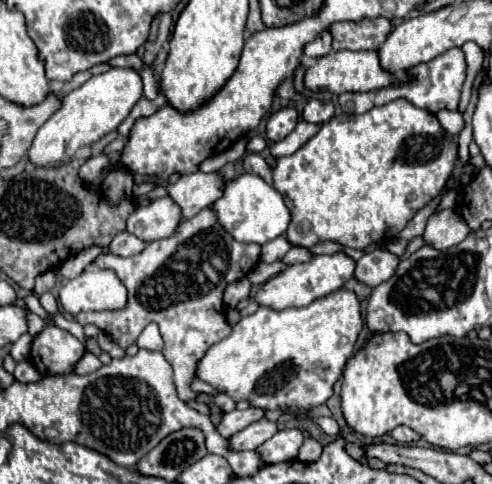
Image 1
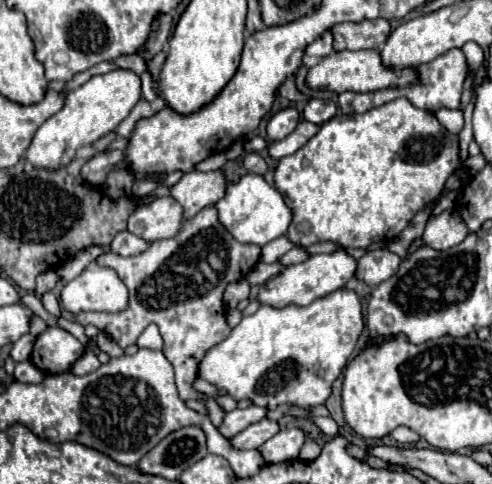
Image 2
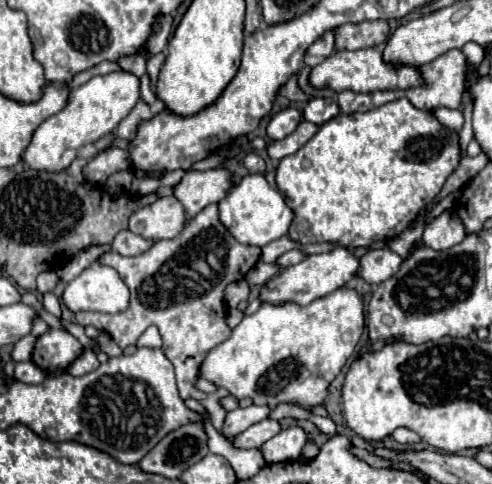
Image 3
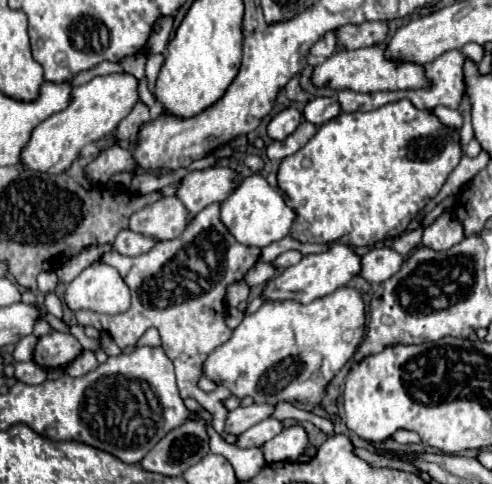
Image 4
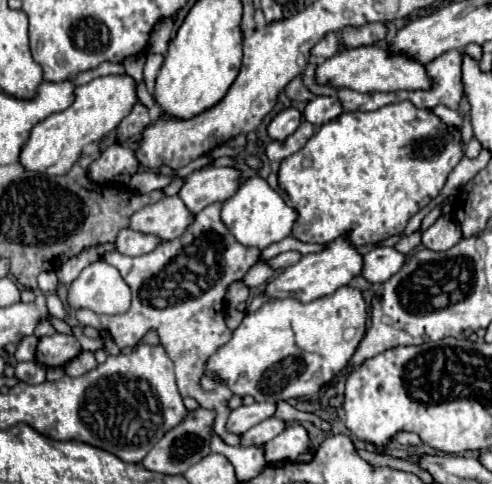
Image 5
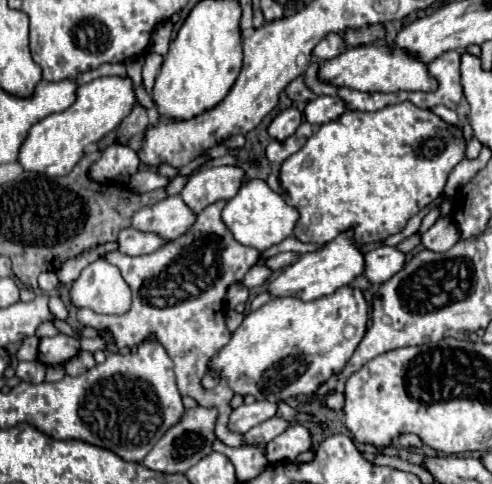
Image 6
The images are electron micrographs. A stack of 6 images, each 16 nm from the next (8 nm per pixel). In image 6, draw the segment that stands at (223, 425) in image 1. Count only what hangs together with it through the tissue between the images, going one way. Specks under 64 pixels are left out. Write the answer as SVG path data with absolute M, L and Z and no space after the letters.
M254 402L250 406L242 404L240 408L236 408L232 414L230 414L230 420L228 420L228 430L232 432L248 432L248 428L254 428L256 424L272 418L276 414L276 404L274 402Z

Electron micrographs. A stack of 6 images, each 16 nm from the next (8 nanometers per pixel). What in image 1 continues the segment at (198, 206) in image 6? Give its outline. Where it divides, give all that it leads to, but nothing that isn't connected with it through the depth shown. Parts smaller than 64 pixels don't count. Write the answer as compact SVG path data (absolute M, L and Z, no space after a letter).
M194 172L188 176L180 176L176 182L166 184L168 196L180 206L182 218L196 216L202 208L212 206L222 196L224 180L214 174Z

